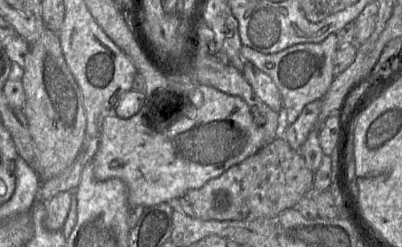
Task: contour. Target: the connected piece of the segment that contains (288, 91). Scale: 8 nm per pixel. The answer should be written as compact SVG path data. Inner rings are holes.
M336 33L330 34L320 43L296 44L273 54L263 54L245 45L241 47L241 57L270 76L280 92L282 109L278 114L281 117L281 129L294 123L308 103L322 99L326 94L334 80L333 57L337 49Z

